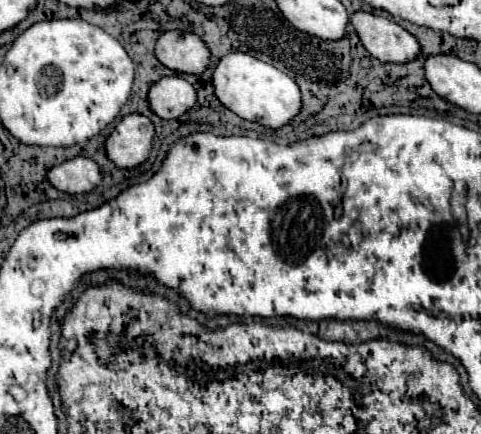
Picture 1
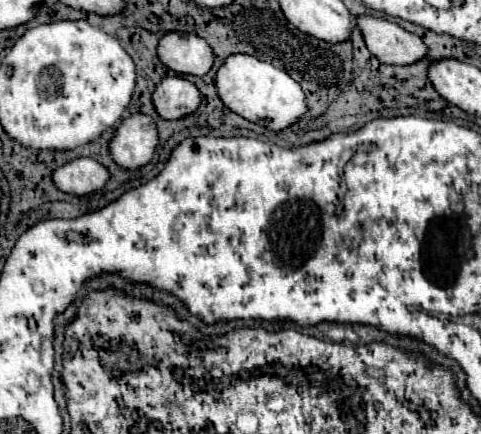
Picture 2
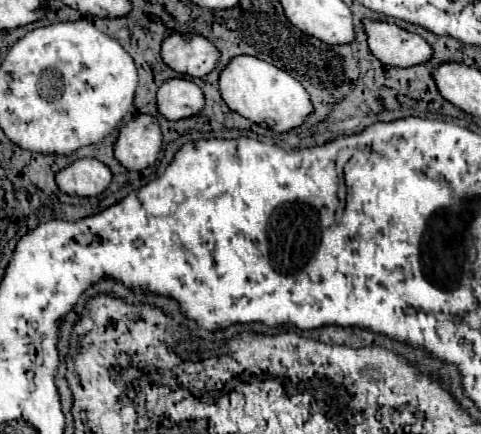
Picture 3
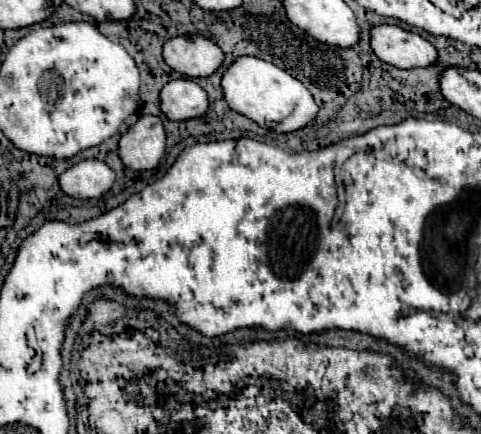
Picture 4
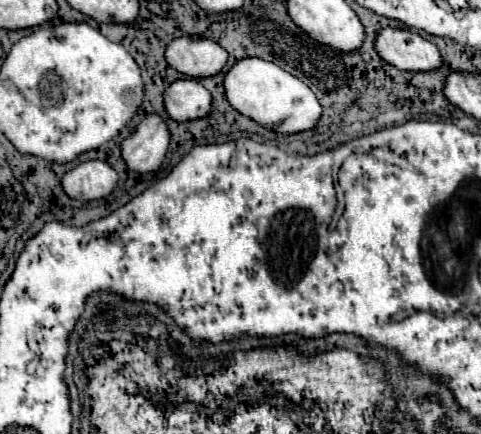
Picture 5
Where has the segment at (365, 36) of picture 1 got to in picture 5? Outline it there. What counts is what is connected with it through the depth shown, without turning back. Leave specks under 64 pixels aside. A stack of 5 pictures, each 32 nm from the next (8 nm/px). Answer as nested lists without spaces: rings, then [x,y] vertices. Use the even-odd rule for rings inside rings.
[[[380,28],[374,40],[378,56],[398,70],[434,70],[442,66],[438,48],[420,34],[402,28]]]

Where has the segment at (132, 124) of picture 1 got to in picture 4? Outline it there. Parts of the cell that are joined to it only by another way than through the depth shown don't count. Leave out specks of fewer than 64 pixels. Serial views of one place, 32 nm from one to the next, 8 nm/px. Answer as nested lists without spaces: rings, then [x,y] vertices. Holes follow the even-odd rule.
[[[140,116],[120,138],[118,142],[118,156],[122,164],[130,170],[152,170],[158,166],[158,160],[162,158],[166,150],[166,136],[164,128],[160,128],[160,118],[158,116]]]

